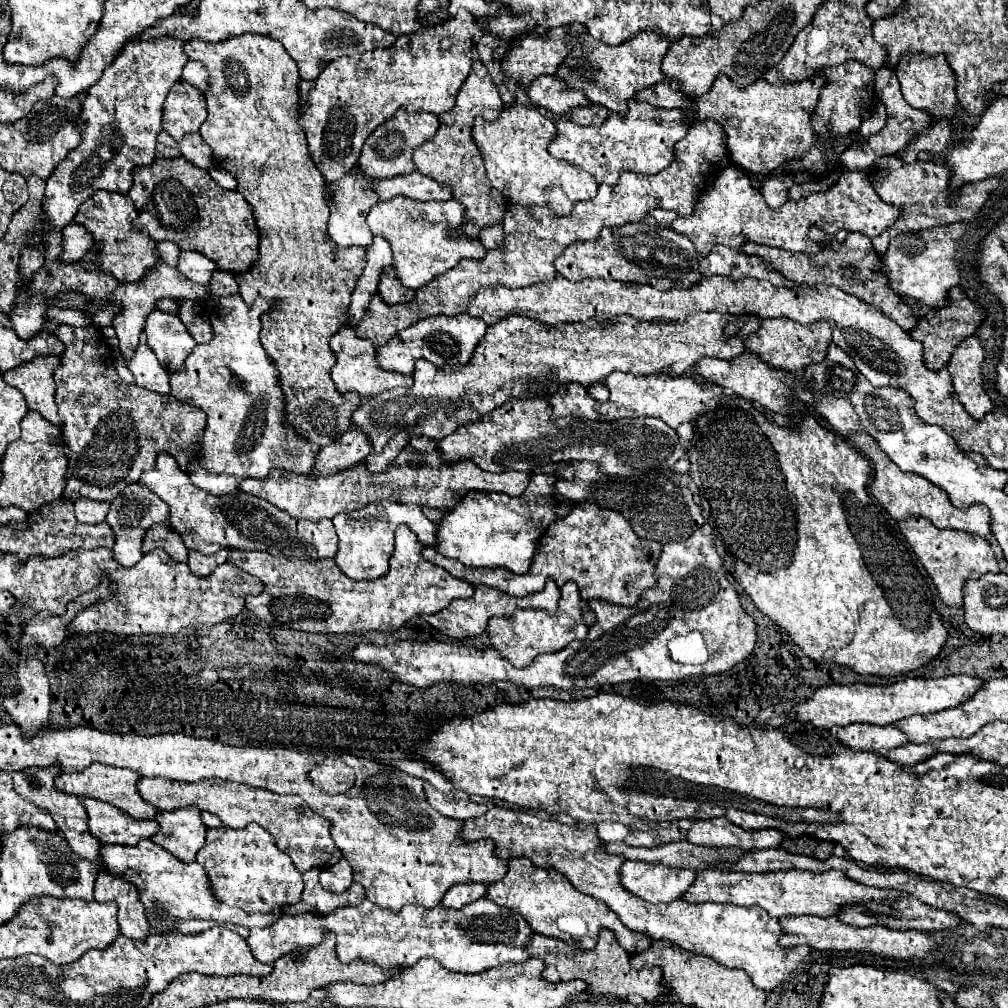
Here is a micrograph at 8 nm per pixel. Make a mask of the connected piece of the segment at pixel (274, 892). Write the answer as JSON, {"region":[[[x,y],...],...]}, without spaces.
{"region":[[[226,824],[210,828],[196,862],[206,870],[214,898],[224,904],[238,906],[248,914],[268,914],[284,904],[296,904],[304,888],[302,874],[296,870],[292,860],[276,848],[272,836],[258,824],[248,824],[238,830]]]}

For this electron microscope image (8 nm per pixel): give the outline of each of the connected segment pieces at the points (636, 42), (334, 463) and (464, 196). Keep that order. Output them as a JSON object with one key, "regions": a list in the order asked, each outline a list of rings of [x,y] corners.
{"regions":[[[[572,24],[572,34],[580,36],[584,42],[576,44],[576,48],[570,52],[566,64],[560,66],[556,76],[560,80],[566,80],[570,88],[586,92],[592,104],[604,106],[614,114],[626,116],[628,100],[636,92],[650,88],[664,78],[664,74],[660,72],[660,60],[670,48],[670,40],[662,38],[656,32],[640,32],[620,46],[608,46],[604,42],[592,40],[592,36],[588,36],[586,28],[582,28],[580,24]]],[[[350,426],[350,430],[344,432],[344,436],[320,450],[312,478],[352,468],[354,464],[362,462],[370,454],[370,450],[372,448],[368,436],[358,426]]],[[[476,52],[472,54],[474,54],[472,72],[456,96],[456,106],[448,110],[448,114],[438,116],[440,128],[430,140],[426,140],[422,146],[414,150],[414,164],[418,172],[424,172],[426,176],[436,178],[438,184],[442,182],[444,186],[450,186],[454,190],[454,198],[466,206],[464,228],[468,228],[472,236],[478,236],[484,226],[502,220],[506,212],[506,200],[504,196],[500,196],[500,192],[496,192],[496,188],[492,188],[490,180],[486,178],[480,152],[476,152],[470,132],[476,116],[484,116],[486,120],[496,120],[504,104],[498,96],[498,88],[492,82],[492,76],[484,68],[484,64],[476,58]]]]}

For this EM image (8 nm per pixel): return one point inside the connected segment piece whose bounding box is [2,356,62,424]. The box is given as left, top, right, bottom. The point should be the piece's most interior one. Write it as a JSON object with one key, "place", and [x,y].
{"place":[35,380]}

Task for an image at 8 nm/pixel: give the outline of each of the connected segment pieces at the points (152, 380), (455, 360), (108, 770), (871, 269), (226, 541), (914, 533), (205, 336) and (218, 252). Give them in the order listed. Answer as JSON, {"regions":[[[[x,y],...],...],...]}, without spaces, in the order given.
{"regions":[[[[140,344],[134,358],[128,362],[128,368],[134,374],[138,386],[144,386],[144,388],[158,392],[158,394],[170,392],[168,372],[160,366],[160,362],[154,356],[154,352],[150,350],[150,346]]],[[[458,314],[454,318],[450,316],[432,316],[416,322],[412,328],[406,328],[398,336],[394,336],[384,348],[378,350],[378,360],[384,370],[400,372],[400,374],[412,374],[414,362],[418,358],[424,358],[436,366],[458,366],[466,364],[472,358],[472,352],[476,344],[486,334],[488,324],[480,318],[472,318],[468,314]]],[[[90,764],[88,768],[84,768],[82,772],[62,772],[58,778],[56,778],[56,788],[60,792],[66,792],[66,794],[76,794],[78,798],[96,798],[96,800],[102,800],[102,802],[108,802],[120,810],[124,810],[126,814],[130,814],[132,818],[154,818],[160,810],[156,810],[152,804],[148,804],[140,792],[138,792],[138,780],[142,776],[138,772],[132,772],[128,768],[114,768],[114,766],[106,766],[106,764]]],[[[850,234],[844,242],[832,240],[832,244],[828,244],[828,248],[824,248],[824,252],[818,252],[816,256],[778,250],[778,248],[762,246],[762,244],[744,244],[742,252],[760,256],[766,264],[772,264],[772,268],[780,268],[780,272],[784,272],[784,276],[788,276],[788,280],[794,280],[796,284],[808,284],[808,286],[828,284],[828,286],[836,286],[842,292],[852,294],[852,296],[860,298],[862,302],[882,310],[888,318],[898,322],[898,326],[902,330],[906,330],[906,332],[910,332],[918,324],[918,318],[914,316],[912,308],[902,300],[902,296],[898,296],[888,286],[888,278],[880,268],[882,262],[880,262],[876,250],[872,248],[870,238],[864,236],[864,234]]],[[[162,452],[156,458],[156,466],[144,472],[140,484],[146,484],[156,492],[170,508],[170,526],[184,538],[186,548],[198,550],[206,556],[228,548],[228,550],[260,550],[270,554],[282,554],[288,558],[334,558],[338,536],[332,520],[302,520],[292,518],[288,512],[264,502],[252,494],[224,494],[212,496],[190,482],[180,470],[176,460]]],[[[910,516],[898,520],[898,526],[906,536],[906,540],[910,542],[910,546],[914,548],[914,554],[920,558],[922,566],[934,580],[940,598],[946,606],[962,606],[962,586],[968,578],[978,578],[986,572],[998,572],[998,562],[994,558],[994,552],[982,536],[962,530],[940,530],[922,516]]],[[[178,300],[178,318],[188,328],[190,336],[198,342],[210,342],[214,332],[210,326],[210,306],[206,300]]],[[[170,158],[170,160],[154,160],[150,166],[140,166],[134,172],[134,184],[126,194],[138,212],[138,228],[146,232],[152,240],[162,242],[170,240],[180,246],[180,250],[194,250],[218,264],[220,270],[228,272],[246,272],[258,258],[258,228],[254,224],[252,206],[240,196],[240,192],[224,190],[214,180],[210,180],[208,172],[194,166],[186,158]]]]}

